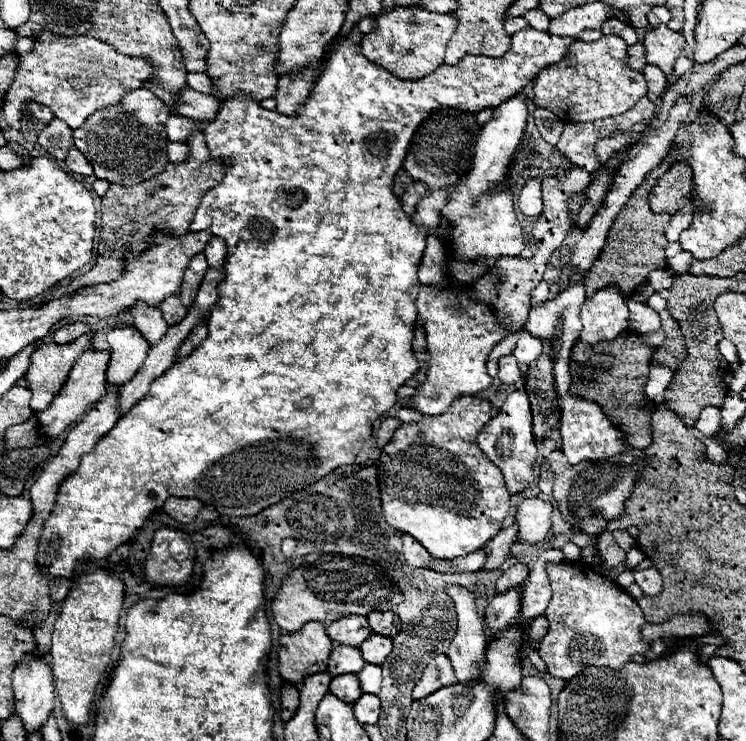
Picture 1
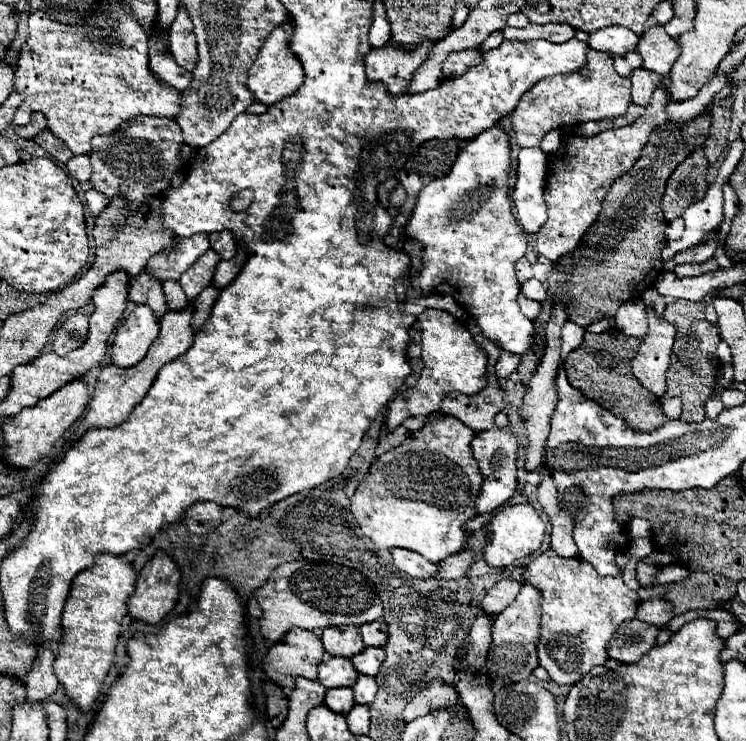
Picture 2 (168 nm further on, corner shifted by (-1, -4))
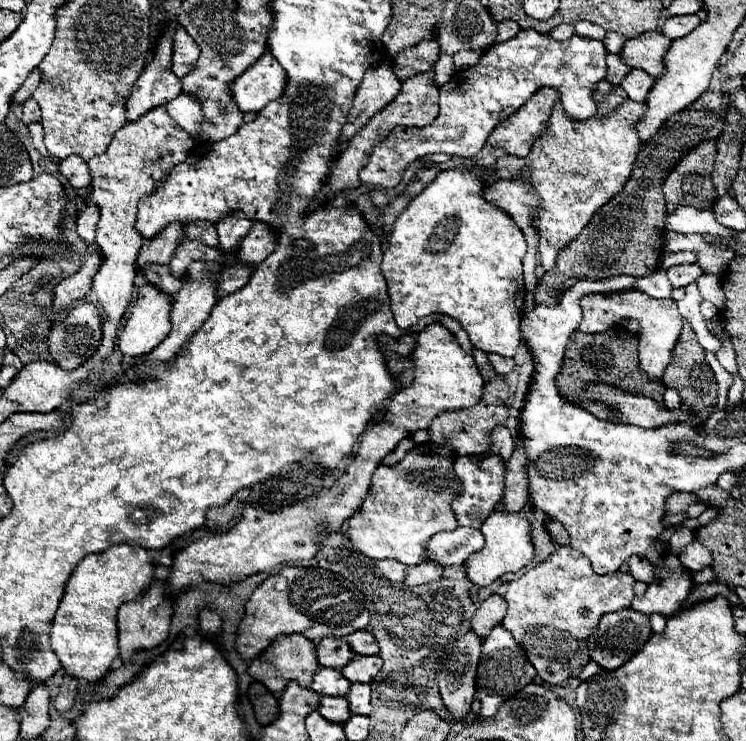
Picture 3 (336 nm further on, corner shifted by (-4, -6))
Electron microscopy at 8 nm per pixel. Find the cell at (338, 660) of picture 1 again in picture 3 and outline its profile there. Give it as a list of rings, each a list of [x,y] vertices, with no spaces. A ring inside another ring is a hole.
[[[319,668],[313,676],[311,690],[317,692],[319,696],[345,696],[349,686],[351,686],[351,682],[347,682],[339,670]]]

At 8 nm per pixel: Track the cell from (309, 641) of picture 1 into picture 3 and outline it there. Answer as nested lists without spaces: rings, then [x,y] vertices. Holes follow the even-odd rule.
[[[291,634],[291,636],[277,636],[271,642],[271,646],[251,662],[247,672],[251,674],[253,680],[265,684],[265,688],[269,692],[281,694],[289,680],[297,680],[299,686],[309,688],[311,686],[311,678],[317,672],[317,668],[319,668],[319,664],[315,662],[315,644],[311,640],[307,640],[305,636]]]

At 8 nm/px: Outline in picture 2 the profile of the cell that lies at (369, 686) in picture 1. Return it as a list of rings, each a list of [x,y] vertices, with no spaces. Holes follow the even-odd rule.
[[[360,676],[358,682],[352,686],[356,704],[372,704],[378,692],[378,684],[372,676]]]

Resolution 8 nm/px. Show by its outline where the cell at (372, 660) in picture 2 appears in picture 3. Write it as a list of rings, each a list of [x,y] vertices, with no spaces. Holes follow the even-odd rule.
[[[353,656],[353,660],[341,668],[341,674],[351,682],[361,682],[361,684],[369,684],[375,674],[381,670],[383,666],[383,660],[379,656],[367,656],[367,658],[359,658],[359,656]]]

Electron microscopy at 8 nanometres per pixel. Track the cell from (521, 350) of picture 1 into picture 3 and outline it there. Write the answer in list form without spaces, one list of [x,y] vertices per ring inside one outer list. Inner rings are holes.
[[[477,166],[439,172],[437,178],[415,196],[395,220],[389,248],[383,254],[381,272],[387,280],[391,312],[399,328],[411,328],[427,314],[447,314],[463,326],[477,350],[515,356],[517,346],[521,344],[519,322],[525,306],[521,260],[527,252],[527,242],[517,224],[505,212],[483,202],[485,184],[485,176]]]

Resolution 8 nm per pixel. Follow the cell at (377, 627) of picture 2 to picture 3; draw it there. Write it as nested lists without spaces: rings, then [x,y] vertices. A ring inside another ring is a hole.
[[[357,630],[355,634],[349,634],[345,638],[345,642],[359,656],[375,656],[375,654],[379,654],[379,646],[375,642],[375,636],[371,632],[367,632],[367,630]]]

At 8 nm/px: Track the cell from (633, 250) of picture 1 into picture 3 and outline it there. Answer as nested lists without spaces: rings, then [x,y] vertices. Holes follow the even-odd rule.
[[[703,92],[691,106],[687,106],[683,112],[675,114],[669,122],[665,122],[651,142],[643,144],[637,158],[637,168],[631,180],[627,182],[625,190],[617,194],[611,202],[607,202],[601,210],[597,210],[595,216],[589,220],[589,224],[579,232],[579,236],[567,242],[567,246],[559,252],[555,268],[545,272],[541,284],[537,286],[535,304],[557,306],[563,294],[559,294],[559,298],[553,300],[547,298],[547,290],[561,286],[561,282],[565,282],[567,278],[603,280],[615,274],[645,276],[659,268],[657,264],[663,252],[661,244],[663,218],[667,214],[661,190],[663,180],[677,166],[683,154],[687,154],[687,150],[695,148],[703,140],[717,138],[721,134],[727,108],[729,108],[729,94]]]

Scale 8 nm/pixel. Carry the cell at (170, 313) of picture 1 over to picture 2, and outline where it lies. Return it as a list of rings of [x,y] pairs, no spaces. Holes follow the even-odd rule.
[[[174,280],[164,282],[164,296],[166,296],[166,302],[168,302],[170,310],[188,308],[188,300],[186,300],[186,296],[184,296],[184,292],[182,292],[178,282],[174,282]]]

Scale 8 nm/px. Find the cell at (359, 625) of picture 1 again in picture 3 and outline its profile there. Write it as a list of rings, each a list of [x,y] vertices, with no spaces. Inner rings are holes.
[[[323,638],[317,648],[315,648],[315,654],[317,654],[317,662],[319,666],[325,666],[325,668],[343,668],[351,658],[351,650],[347,650],[347,644],[345,640],[341,638]]]

